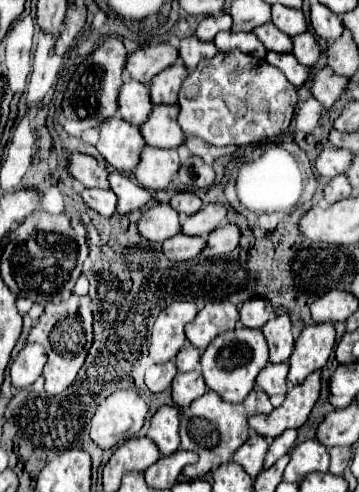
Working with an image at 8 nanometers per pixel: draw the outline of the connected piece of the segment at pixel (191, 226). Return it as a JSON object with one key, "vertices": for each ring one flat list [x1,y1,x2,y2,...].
{"vertices":[[208,203,202,205,202,209,190,217,184,217,184,221,180,223,180,231,184,235,198,235,198,237,206,237,212,229,216,229,226,217,226,209,218,203]]}

